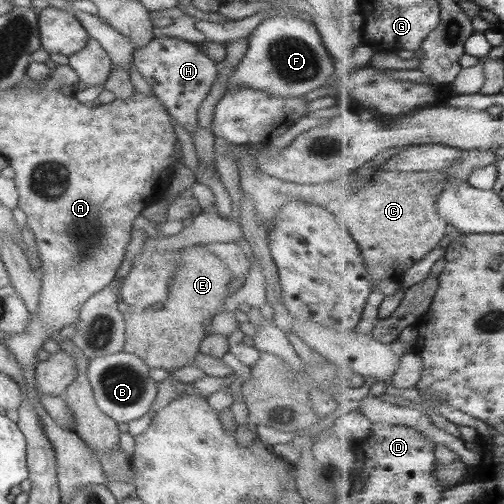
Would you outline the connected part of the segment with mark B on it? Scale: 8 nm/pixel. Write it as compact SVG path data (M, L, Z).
M115 352L87 360L84 376L87 377L97 408L115 422L137 420L151 408L157 384L151 378L149 367L135 354Z

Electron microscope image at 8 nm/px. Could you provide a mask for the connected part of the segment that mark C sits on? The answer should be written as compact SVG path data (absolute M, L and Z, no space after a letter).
M471 149L463 151L461 157L457 157L453 165L449 165L444 170L435 170L433 172L406 172L406 171L382 171L377 170L372 180L359 188L357 194L353 194L349 198L341 197L333 200L325 208L333 217L335 222L341 222L341 226L350 226L350 232L353 238L357 240L361 254L365 258L365 264L369 268L371 281L373 284L379 284L380 279L396 279L398 280L409 268L413 268L415 264L421 262L432 251L439 247L439 242L445 238L445 230L447 230L447 220L438 212L438 199L444 192L442 183L446 179L453 183L471 183L470 177L472 173L485 166L485 164L496 164L499 161L496 151Z

